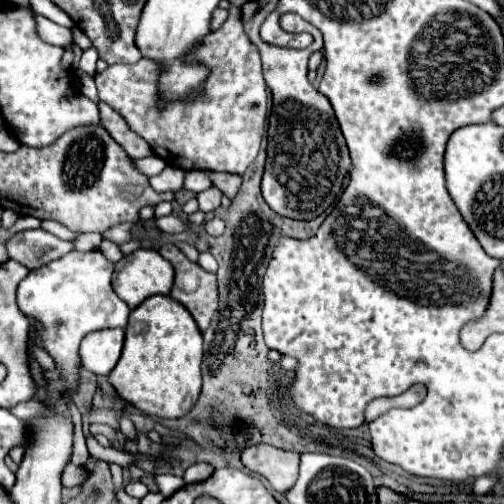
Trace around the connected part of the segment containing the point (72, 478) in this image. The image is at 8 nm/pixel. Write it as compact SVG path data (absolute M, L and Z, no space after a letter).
M68 465L62 474L62 485L64 487L80 487L88 479L88 473L84 467Z

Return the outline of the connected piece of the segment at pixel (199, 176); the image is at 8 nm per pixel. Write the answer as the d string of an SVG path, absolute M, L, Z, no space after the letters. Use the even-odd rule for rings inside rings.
M192 171L192 173L186 173L186 189L188 191L194 191L194 193L200 193L204 189L210 189L212 187L212 181L206 173L198 173L198 171Z

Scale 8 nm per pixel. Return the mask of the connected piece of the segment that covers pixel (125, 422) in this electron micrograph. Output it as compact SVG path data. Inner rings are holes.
M124 415L124 417L120 419L120 431L122 431L122 435L124 435L128 441L136 441L136 437L138 437L138 433L136 433L136 429L134 429L134 423L128 419L128 415Z

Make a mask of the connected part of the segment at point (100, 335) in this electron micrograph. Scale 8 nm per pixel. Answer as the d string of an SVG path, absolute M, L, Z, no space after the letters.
M102 329L86 335L80 345L82 367L96 375L108 375L120 359L122 345L124 329Z

